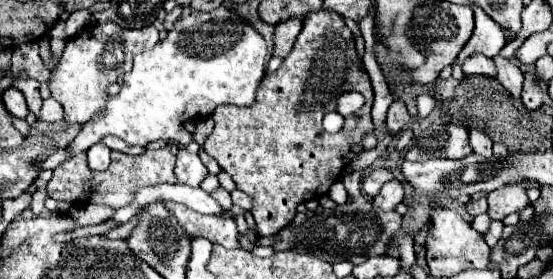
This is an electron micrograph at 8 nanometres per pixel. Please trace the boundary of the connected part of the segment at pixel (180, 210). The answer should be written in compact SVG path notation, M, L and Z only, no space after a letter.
M167 201L167 209L173 211L177 221L183 225L189 237L205 237L211 243L219 243L227 249L239 249L239 231L233 217L201 215L185 205Z

